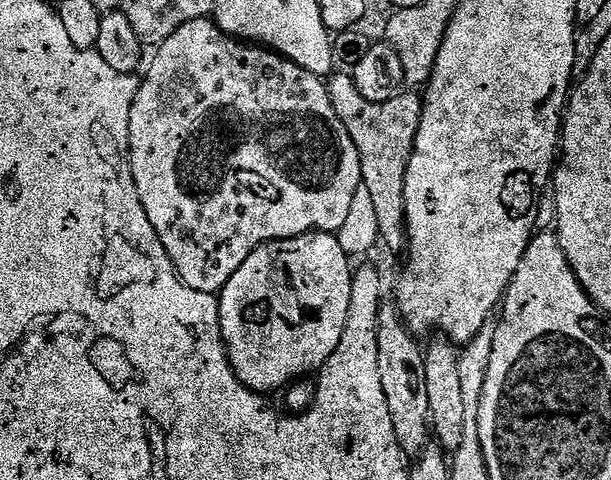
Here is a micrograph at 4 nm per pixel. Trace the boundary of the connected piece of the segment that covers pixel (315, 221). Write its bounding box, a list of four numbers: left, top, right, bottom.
[131,17,363,295]

